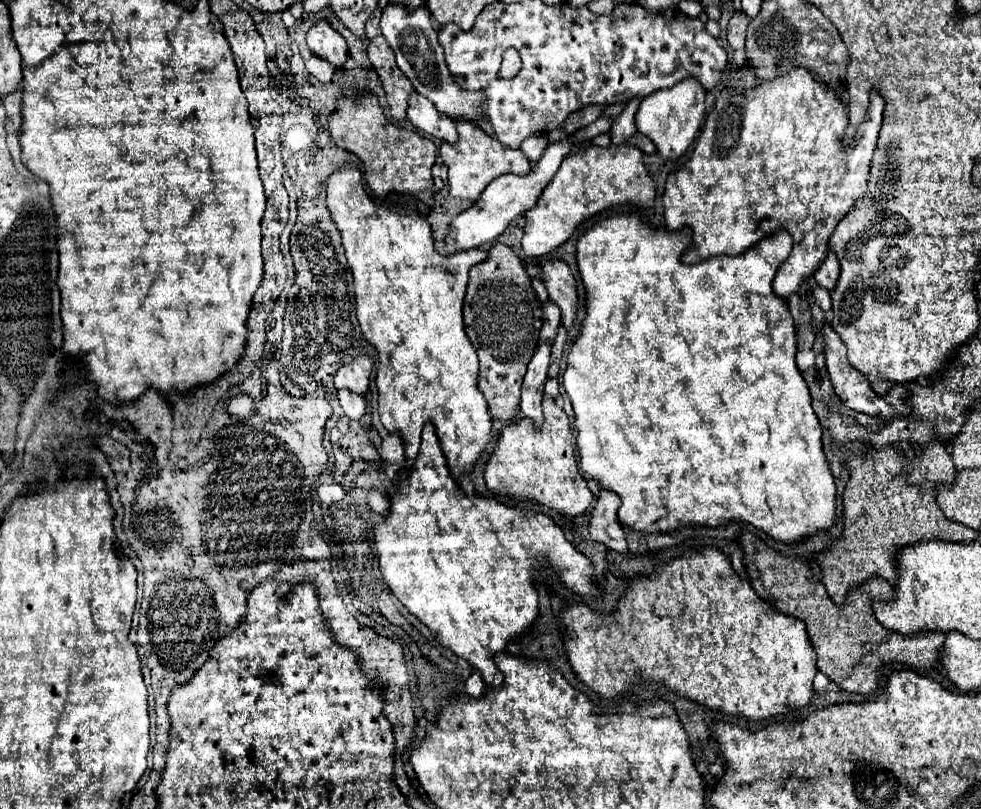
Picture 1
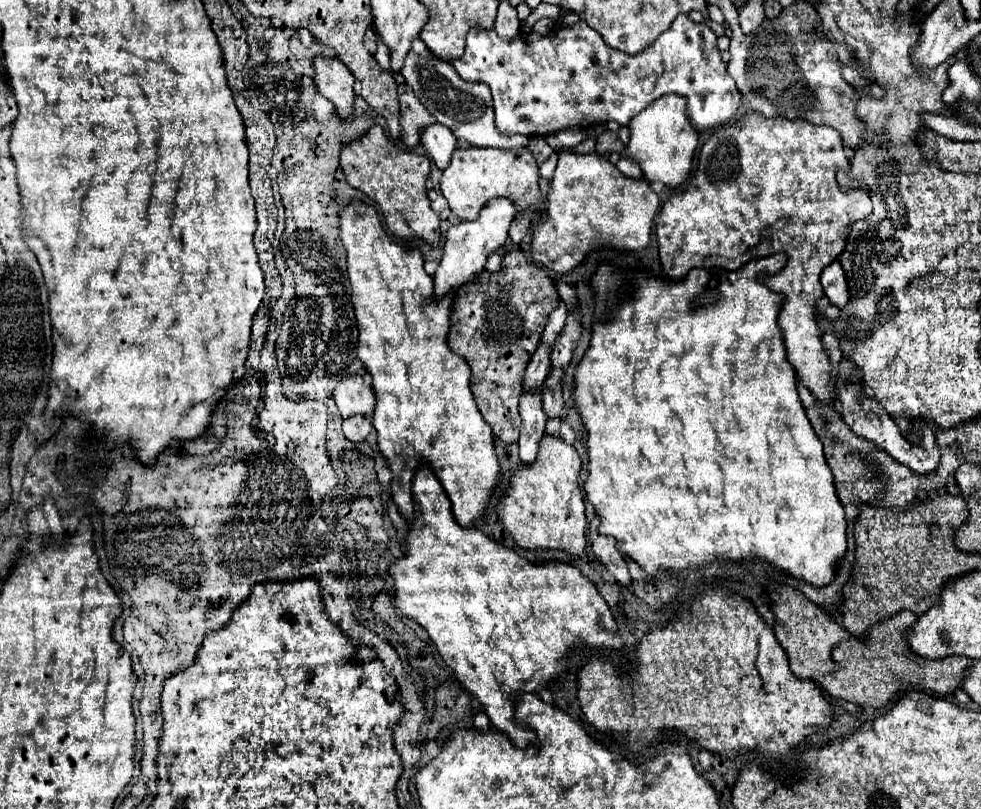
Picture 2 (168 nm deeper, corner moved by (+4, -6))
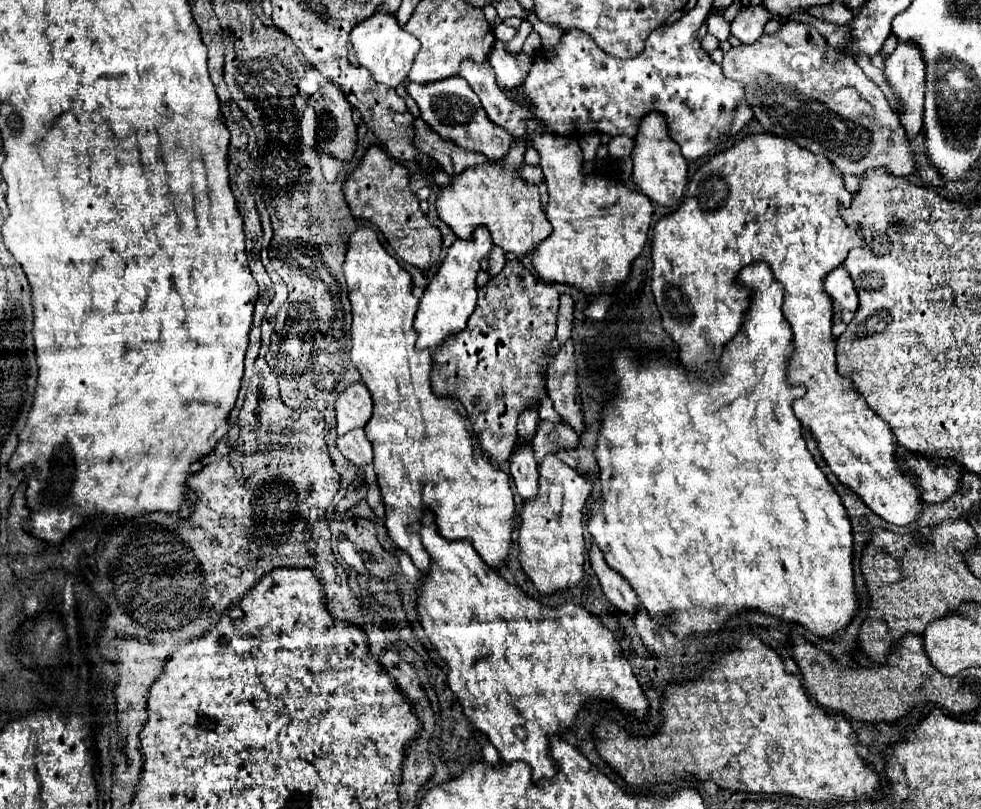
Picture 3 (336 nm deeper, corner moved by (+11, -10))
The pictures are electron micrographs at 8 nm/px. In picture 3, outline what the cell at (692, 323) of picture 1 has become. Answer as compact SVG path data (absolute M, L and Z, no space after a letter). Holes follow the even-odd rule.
M750 264L740 272L740 284L752 290L750 310L744 318L744 324L738 336L724 348L720 358L720 370L724 372L724 380L720 382L704 382L698 376L692 376L680 364L672 364L668 360L648 360L638 362L634 356L620 352L614 356L614 370L618 378L618 396L610 400L602 414L600 440L596 446L596 458L600 466L600 482L602 482L602 498L592 506L588 532L594 542L602 550L608 566L622 574L630 586L638 592L642 606L654 620L666 626L678 640L688 636L704 638L720 632L734 614L744 610L758 610L772 618L778 618L786 624L800 624L814 636L824 640L832 640L838 632L842 632L852 618L856 616L860 602L854 590L854 570L852 570L852 554L854 554L854 536L852 524L842 506L840 496L826 480L824 472L816 466L812 454L806 448L802 438L802 424L794 416L792 402L804 394L804 386L792 386L786 380L788 362L794 354L792 330L782 314L782 296L784 286L776 282L768 264Z

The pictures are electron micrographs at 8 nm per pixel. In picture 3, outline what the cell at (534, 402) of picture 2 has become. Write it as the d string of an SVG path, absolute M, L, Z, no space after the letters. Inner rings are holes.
M516 446L510 456L510 474L522 500L534 500L538 494L538 470L532 446Z

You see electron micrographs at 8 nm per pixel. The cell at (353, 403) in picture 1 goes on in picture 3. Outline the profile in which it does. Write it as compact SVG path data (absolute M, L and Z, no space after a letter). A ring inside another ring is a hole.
M362 428L350 430L344 436L338 436L338 450L344 454L346 460L350 460L356 466L366 466L372 462L372 442L364 434Z

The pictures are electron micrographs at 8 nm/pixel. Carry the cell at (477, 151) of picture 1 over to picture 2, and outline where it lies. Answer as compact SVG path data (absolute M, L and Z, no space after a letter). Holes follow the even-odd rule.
M459 146L453 152L451 164L441 174L441 192L449 202L449 208L461 220L473 220L485 202L493 196L507 196L517 204L517 210L535 206L541 210L541 192L539 192L539 172L533 154L527 148L519 150L495 150L495 148L477 148L477 146Z

